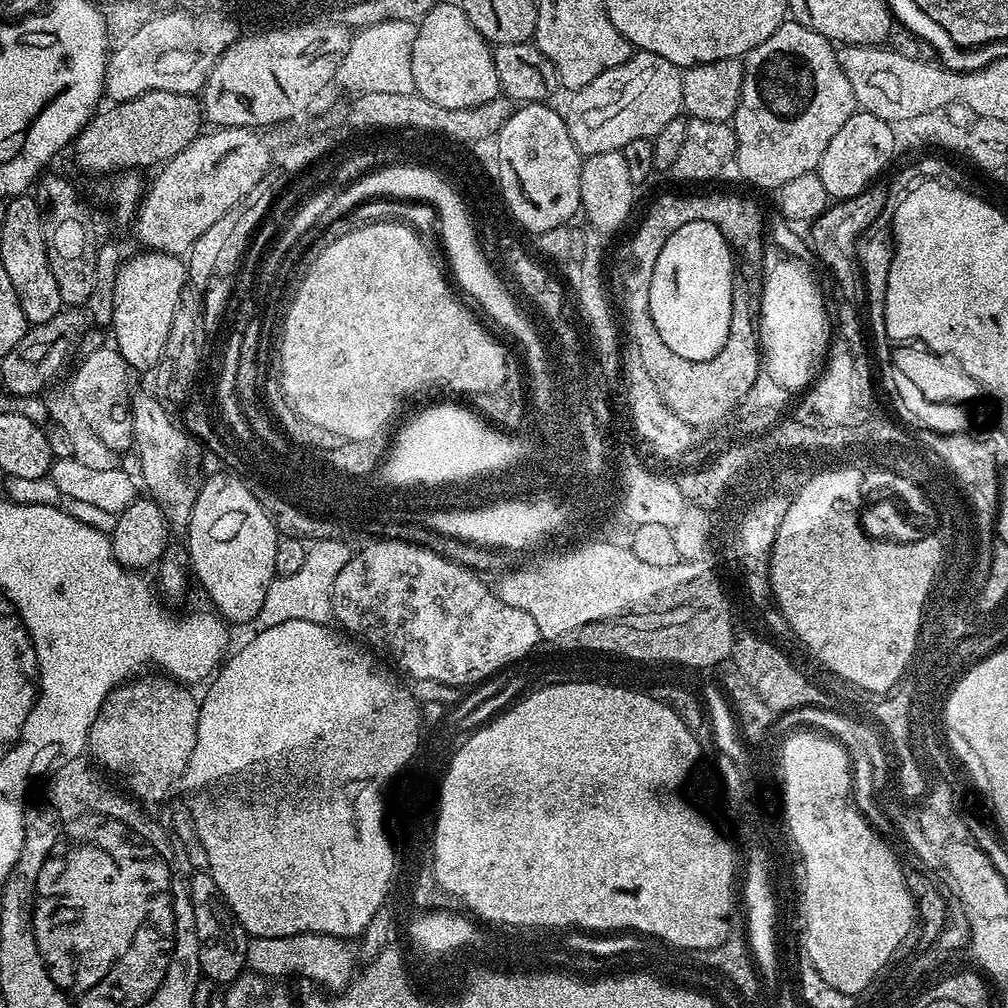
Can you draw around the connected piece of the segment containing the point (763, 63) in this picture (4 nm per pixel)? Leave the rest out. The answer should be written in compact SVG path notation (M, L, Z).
M785 22L778 26L778 30L774 30L774 34L770 34L770 38L766 38L766 42L754 46L754 50L750 50L748 55L743 57L744 77L742 78L742 90L738 98L736 113L734 113L730 121L730 127L736 134L734 168L736 164L741 178L746 183L753 184L756 188L772 188L772 190L778 190L793 178L798 178L807 172L816 171L816 168L820 164L822 153L826 151L826 146L830 146L830 138L834 138L834 134L838 134L838 130L842 130L846 118L850 118L858 108L856 99L854 98L854 90L850 90L850 82L846 78L846 74L842 70L836 54L837 49L834 47L833 41L827 40L822 34L818 34L814 30L810 30L806 26L795 22Z

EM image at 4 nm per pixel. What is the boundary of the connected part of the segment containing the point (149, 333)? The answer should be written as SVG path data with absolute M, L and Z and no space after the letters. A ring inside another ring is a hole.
M140 250L137 256L123 261L112 282L114 318L110 336L129 369L140 371L144 364L152 364L160 356L161 344L168 341L172 324L180 308L180 295L186 285L186 264L179 255L168 252Z

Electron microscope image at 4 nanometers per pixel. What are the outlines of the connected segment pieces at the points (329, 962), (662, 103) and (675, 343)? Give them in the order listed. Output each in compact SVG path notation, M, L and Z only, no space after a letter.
M303 932L294 935L249 937L246 966L257 974L273 978L298 974L326 986L327 991L341 992L351 984L358 958L360 959L359 945L351 939L327 935L324 932Z
M636 50L622 66L598 74L594 82L575 89L569 96L572 97L568 100L568 109L563 109L562 115L581 157L618 152L626 142L634 142L634 138L651 140L666 122L681 115L682 72L666 62L666 58L658 58L658 54Z
M706 221L686 222L686 226L678 226L678 230L670 234L666 246L662 246L662 254L658 254L654 270L656 280L650 282L650 314L654 318L654 326L658 326L658 334L662 334L662 342L666 342L674 354L694 362L718 356L730 330L734 283L734 251L721 230Z

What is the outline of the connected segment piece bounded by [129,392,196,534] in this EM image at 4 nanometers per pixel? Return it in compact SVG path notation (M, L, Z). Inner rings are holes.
M134 392L129 399L129 404L134 452L137 452L140 460L141 483L144 482L148 490L147 495L162 510L168 522L169 531L174 534L185 533L196 497L174 470L174 454L178 446L184 446L184 440L180 441L178 438L182 436L172 434L172 428L168 428L168 422L164 422L164 414L160 411L160 407L154 400L150 400L150 397L140 396Z

